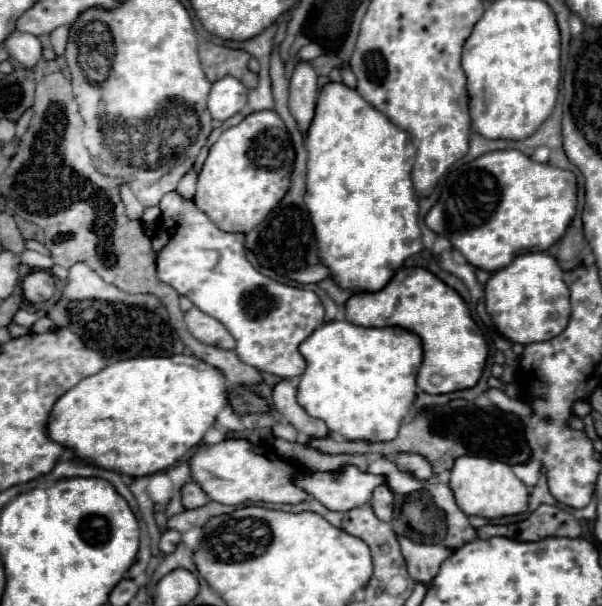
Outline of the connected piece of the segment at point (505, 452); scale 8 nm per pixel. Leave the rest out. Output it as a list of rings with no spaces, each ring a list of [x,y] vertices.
[[[426,409],[420,411],[418,417],[406,421],[400,425],[398,437],[392,441],[348,441],[348,439],[314,439],[312,447],[316,447],[322,453],[350,453],[350,455],[368,455],[368,453],[378,453],[378,455],[394,455],[396,451],[412,451],[420,453],[426,459],[432,461],[436,467],[436,473],[442,473],[446,469],[452,469],[454,461],[462,455],[480,455],[480,457],[490,457],[490,459],[500,459],[506,463],[528,463],[532,457],[532,449],[528,447],[524,439],[524,429],[520,423],[520,417],[514,413],[506,413],[500,409]]]

